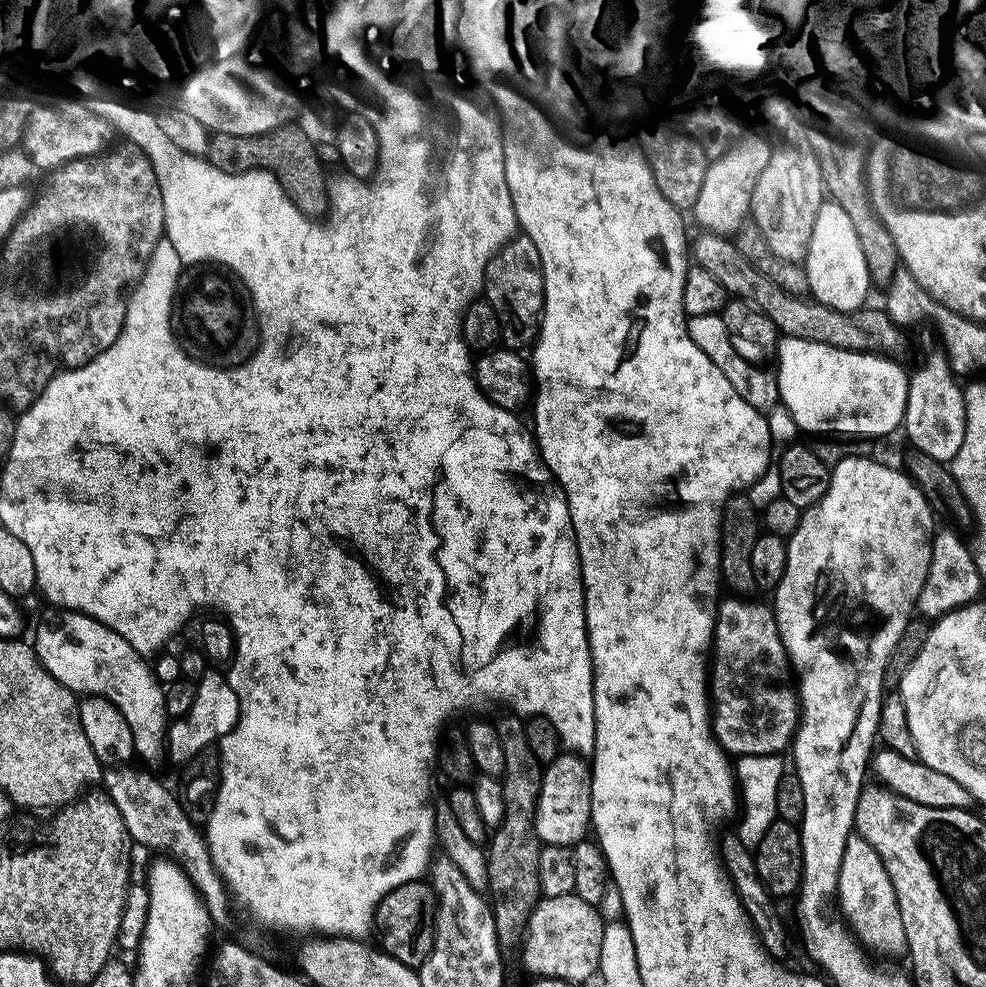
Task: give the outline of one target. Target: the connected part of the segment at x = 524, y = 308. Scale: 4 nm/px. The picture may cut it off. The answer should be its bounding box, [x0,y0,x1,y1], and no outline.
[482,236,544,350]

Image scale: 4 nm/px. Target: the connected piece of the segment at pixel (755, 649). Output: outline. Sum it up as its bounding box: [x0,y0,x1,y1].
[710,598,798,757]

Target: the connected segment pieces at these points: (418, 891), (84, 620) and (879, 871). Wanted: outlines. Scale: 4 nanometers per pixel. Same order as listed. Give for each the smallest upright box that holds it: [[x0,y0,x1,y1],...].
[[375,879,438,969],[36,610,170,764],[836,834,908,957]]

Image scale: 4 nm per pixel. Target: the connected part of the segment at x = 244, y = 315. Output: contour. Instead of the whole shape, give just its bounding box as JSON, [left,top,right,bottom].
[171,266,260,369]

